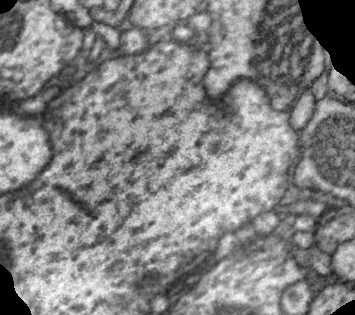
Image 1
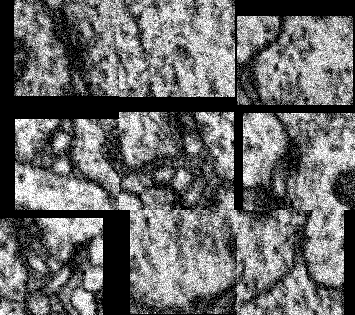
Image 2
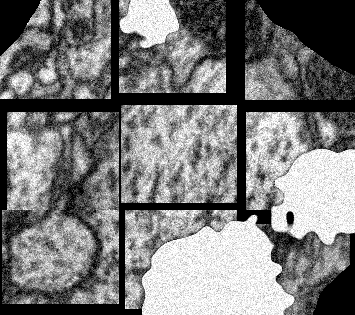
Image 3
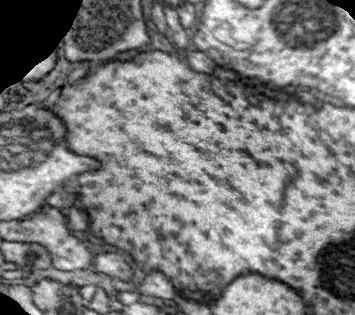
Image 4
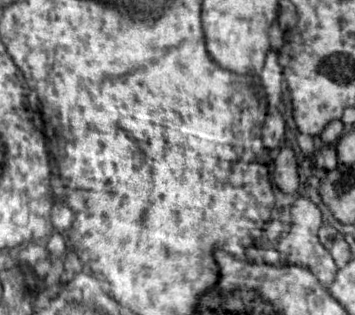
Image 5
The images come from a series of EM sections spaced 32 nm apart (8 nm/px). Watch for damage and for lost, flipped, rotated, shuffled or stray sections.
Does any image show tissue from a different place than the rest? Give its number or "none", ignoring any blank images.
none

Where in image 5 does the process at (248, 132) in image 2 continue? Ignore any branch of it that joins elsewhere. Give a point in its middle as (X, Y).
(238, 8)

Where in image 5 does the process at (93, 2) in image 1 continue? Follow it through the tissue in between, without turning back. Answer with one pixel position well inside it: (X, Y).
(351, 146)

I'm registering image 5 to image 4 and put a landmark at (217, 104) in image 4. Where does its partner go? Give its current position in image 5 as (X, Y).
(95, 179)

